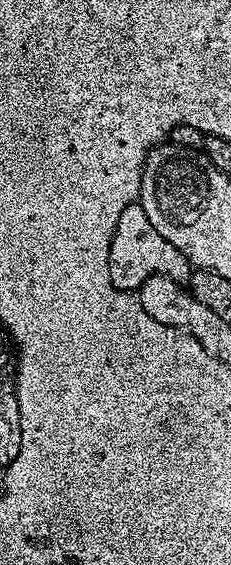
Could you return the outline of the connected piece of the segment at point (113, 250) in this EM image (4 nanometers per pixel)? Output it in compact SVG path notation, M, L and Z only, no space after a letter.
M138 201L130 203L117 217L117 229L113 233L113 241L109 245L107 269L112 273L117 273L117 286L122 291L132 293L138 292L139 286L154 275L164 275L173 281L186 284L190 280L193 270L185 253L181 253L181 249L169 245L169 241L165 241L165 237L161 237L161 233L157 233L157 229L153 229L149 217L145 217L145 209Z

